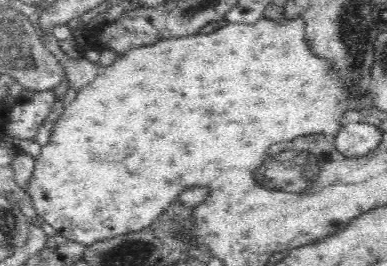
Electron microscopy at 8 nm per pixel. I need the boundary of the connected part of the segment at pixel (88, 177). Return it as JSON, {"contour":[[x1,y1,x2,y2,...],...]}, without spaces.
{"contour":[[263,18,255,24,229,23,213,34,199,33,189,38,163,39,155,44,137,46,129,50,129,53,117,57,113,64,103,67,91,82,79,88,73,101,64,104,63,114,53,122,51,140,41,147,40,153,34,158,33,174,31,180,27,182,25,192,31,197,31,203,37,209,38,216,45,223,51,224,61,236,88,247,97,241,143,230,145,226,153,224,153,220,157,220,159,214,163,214,167,206,171,206,179,198,181,192,185,192,191,186,211,184,217,176,221,176,225,168,245,170,245,168,261,166,267,148,277,142,293,140,297,136,307,136,307,134,319,136,325,134,335,138,343,126,358,122,361,110,371,104,368,94,361,102,351,95,349,85,343,83,341,77,332,72,330,63,309,52,309,45,305,41,305,30,305,22,301,18,284,19,281,22]]}

